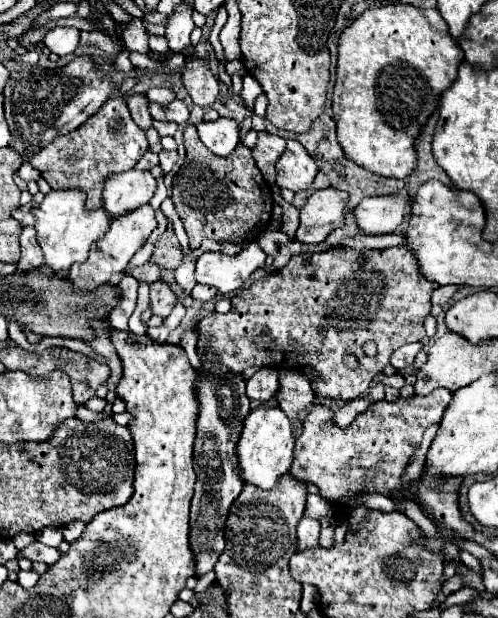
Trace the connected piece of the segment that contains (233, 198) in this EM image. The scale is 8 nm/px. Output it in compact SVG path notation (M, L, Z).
M192 124L184 130L184 146L186 162L180 166L172 182L172 202L184 222L190 248L200 248L204 238L248 244L256 240L260 232L266 232L272 220L274 200L268 182L252 158L252 150L244 144L238 144L230 156L216 156L202 144L196 126Z

